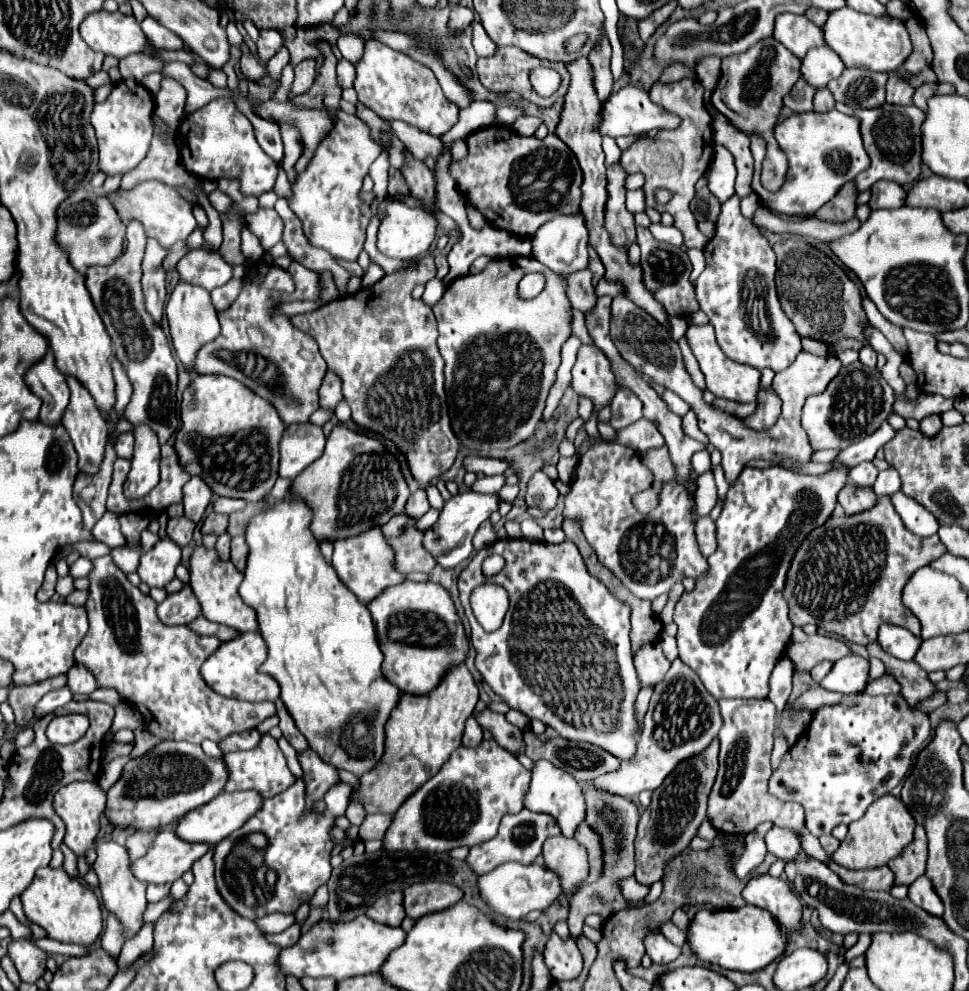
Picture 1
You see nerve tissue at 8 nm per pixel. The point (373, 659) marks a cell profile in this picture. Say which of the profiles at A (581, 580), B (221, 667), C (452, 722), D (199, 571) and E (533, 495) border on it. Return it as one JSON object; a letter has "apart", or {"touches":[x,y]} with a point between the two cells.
{"A":"apart","B":{"touches":[264,661]},"C":{"touches":[386,739]},"D":{"touches":[246,603]},"E":"apart"}

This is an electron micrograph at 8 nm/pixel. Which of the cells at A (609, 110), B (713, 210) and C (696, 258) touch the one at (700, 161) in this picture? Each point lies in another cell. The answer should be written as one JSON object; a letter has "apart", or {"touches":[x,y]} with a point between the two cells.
{"A":{"touches":[665,110]},"B":{"touches":[693,198]},"C":{"touches":[696,248]}}

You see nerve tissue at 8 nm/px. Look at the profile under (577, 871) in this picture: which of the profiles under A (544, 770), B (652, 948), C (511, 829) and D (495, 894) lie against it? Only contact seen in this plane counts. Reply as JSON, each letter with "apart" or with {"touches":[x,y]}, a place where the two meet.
{"A":{"touches":[567,836]},"B":"apart","C":{"touches":[546,839]},"D":{"touches":[557,877]}}

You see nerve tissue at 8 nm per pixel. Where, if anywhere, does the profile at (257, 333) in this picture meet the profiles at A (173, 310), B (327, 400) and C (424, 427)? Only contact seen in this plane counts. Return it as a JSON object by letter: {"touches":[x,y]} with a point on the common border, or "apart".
{"A":{"touches":[207,341]},"B":{"touches":[319,388]},"C":{"touches":[312,338]}}

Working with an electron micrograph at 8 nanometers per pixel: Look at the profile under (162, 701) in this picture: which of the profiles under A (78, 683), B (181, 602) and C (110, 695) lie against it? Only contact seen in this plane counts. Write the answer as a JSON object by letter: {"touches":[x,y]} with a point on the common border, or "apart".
{"A":{"touches":[89,671]},"B":{"touches":[165,623]},"C":{"touches":[111,689]}}

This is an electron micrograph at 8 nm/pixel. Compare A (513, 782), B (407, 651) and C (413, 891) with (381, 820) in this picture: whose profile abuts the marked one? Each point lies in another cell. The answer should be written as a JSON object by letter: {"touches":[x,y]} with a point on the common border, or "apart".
{"A":{"touches":[388,827]},"B":"apart","C":"apart"}

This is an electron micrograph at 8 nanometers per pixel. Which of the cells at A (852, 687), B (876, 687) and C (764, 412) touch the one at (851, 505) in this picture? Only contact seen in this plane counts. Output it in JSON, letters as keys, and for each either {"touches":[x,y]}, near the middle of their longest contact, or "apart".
{"A":"apart","B":"apart","C":"apart"}

